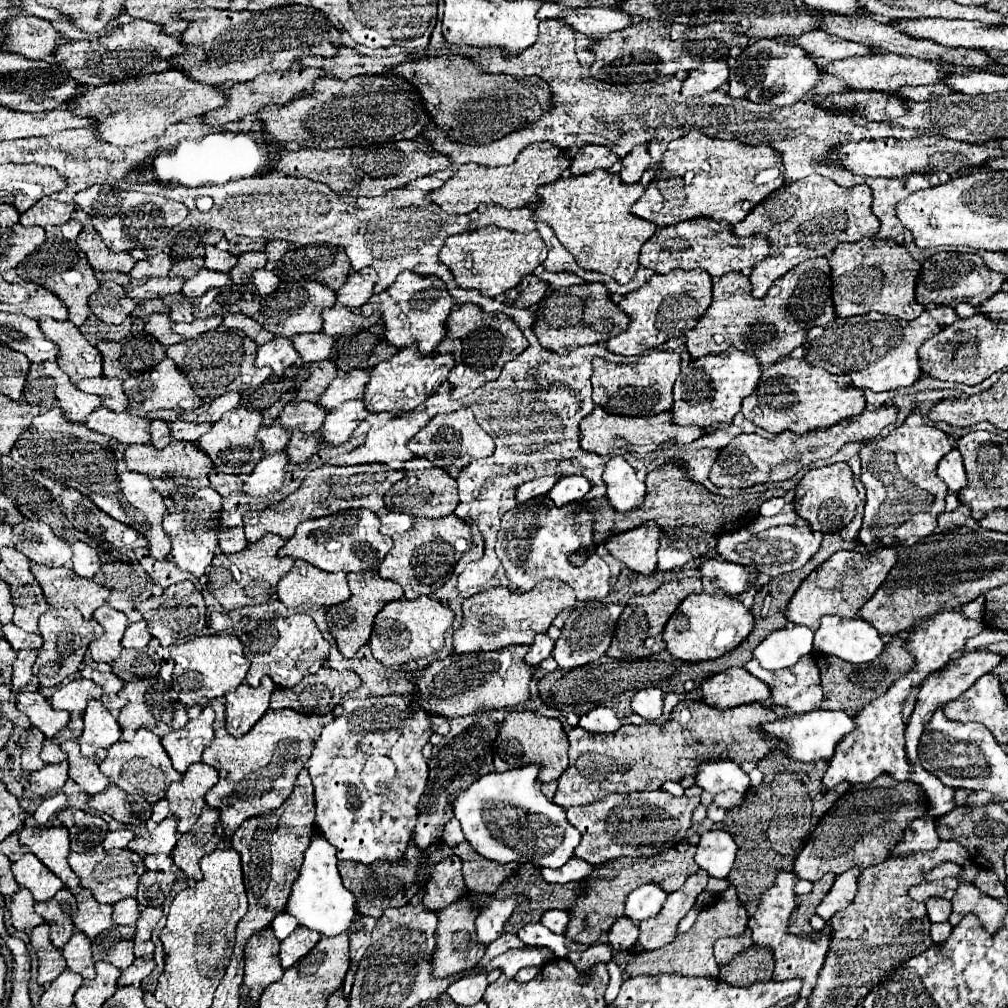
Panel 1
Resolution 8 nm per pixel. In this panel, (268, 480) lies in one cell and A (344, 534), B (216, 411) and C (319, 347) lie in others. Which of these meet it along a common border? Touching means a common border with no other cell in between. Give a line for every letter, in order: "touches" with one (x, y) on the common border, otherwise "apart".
A: apart
B: apart
C: apart

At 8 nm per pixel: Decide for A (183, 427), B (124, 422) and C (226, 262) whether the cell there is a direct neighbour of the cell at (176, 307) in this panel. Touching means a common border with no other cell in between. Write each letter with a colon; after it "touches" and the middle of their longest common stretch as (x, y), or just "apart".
A: apart
B: apart
C: apart

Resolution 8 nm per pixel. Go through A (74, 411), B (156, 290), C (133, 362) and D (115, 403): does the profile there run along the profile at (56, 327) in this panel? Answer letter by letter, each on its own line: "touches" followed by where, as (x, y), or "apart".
A: touches (65, 372)
B: apart
C: touches (102, 359)
D: touches (89, 377)

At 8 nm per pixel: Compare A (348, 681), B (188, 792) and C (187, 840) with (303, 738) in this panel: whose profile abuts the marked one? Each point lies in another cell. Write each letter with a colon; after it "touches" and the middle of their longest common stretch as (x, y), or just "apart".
A: touches (298, 711)
B: touches (214, 783)
C: touches (219, 817)

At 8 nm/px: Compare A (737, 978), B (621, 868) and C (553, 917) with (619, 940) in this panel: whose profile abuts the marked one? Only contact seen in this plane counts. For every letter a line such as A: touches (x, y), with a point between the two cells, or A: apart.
A: apart
B: touches (614, 921)
C: apart

